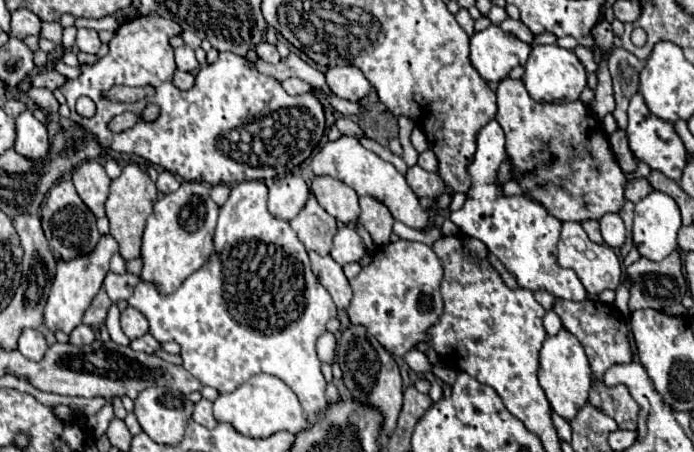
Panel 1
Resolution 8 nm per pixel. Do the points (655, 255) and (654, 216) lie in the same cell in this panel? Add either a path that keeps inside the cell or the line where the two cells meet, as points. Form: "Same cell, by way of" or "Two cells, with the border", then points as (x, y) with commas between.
Same cell, by way of (655, 236)

